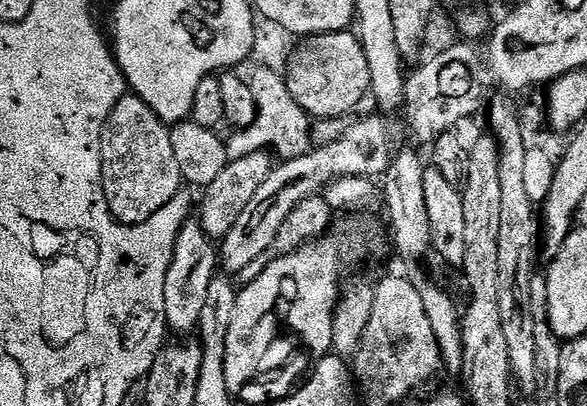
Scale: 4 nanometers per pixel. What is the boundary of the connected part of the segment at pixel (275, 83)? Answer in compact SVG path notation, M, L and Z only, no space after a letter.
M263 66L257 69L252 78L249 77L248 80L257 104L256 118L250 127L233 131L231 138L227 139L226 148L229 161L265 152L272 153L281 161L297 159L298 156L308 153L312 148L312 143L310 143L311 117L294 100L288 83L281 73Z

